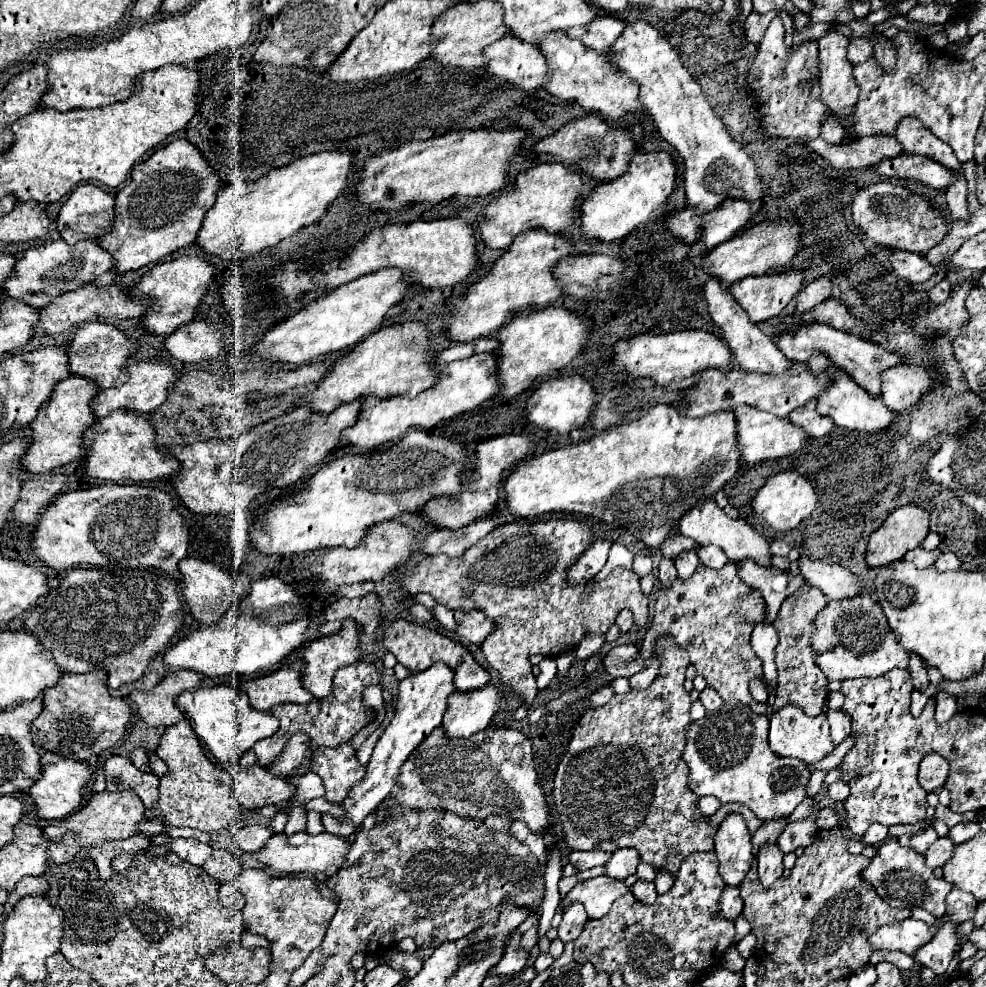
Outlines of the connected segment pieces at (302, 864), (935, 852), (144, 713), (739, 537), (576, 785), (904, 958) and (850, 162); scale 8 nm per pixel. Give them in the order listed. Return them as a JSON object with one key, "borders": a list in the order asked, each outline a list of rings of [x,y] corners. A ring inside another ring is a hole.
{"borders":[[[[300,832],[300,834],[292,834],[292,836],[286,836],[286,834],[274,834],[268,844],[258,852],[254,854],[254,858],[274,870],[280,870],[280,872],[286,872],[286,874],[306,874],[306,876],[314,876],[318,872],[324,872],[328,870],[330,866],[336,866],[340,868],[344,862],[346,862],[346,856],[350,852],[350,846],[352,842],[344,836],[334,836],[334,834],[328,834],[328,832],[322,832],[322,834],[308,834],[308,832]]],[[[944,836],[944,838],[938,838],[928,848],[928,852],[926,852],[924,858],[926,858],[926,864],[930,868],[938,868],[938,866],[942,866],[952,856],[952,852],[954,852],[954,842],[948,836]]],[[[183,670],[168,673],[168,676],[152,690],[140,692],[132,690],[130,700],[136,702],[140,718],[150,726],[172,726],[184,718],[176,706],[180,692],[197,688],[205,677],[202,674]]],[[[708,498],[708,500],[702,500],[700,504],[696,504],[690,512],[684,514],[684,518],[680,520],[678,524],[678,530],[680,534],[692,538],[698,546],[708,546],[708,544],[716,544],[724,550],[724,554],[728,556],[730,562],[742,562],[746,558],[754,560],[756,564],[764,566],[764,568],[770,568],[770,544],[768,540],[758,534],[752,526],[748,526],[742,518],[728,518],[722,508],[718,508],[718,504],[714,502],[714,498]]],[[[658,636],[656,644],[654,644],[654,652],[656,658],[660,660],[660,672],[656,676],[656,680],[652,680],[650,688],[646,690],[630,690],[628,694],[614,694],[612,700],[600,708],[592,708],[586,710],[576,728],[572,730],[572,738],[568,744],[568,750],[564,752],[556,774],[554,774],[554,806],[558,812],[558,820],[562,826],[562,840],[566,842],[566,846],[570,850],[604,850],[604,852],[616,852],[620,848],[636,848],[640,852],[642,862],[652,864],[658,872],[670,872],[676,878],[676,872],[682,864],[682,860],[686,860],[690,854],[694,852],[708,852],[714,850],[714,834],[718,830],[718,826],[714,822],[710,822],[710,818],[706,818],[700,810],[698,810],[698,796],[692,794],[692,790],[688,788],[688,766],[682,760],[682,752],[684,752],[684,744],[686,744],[686,734],[688,734],[688,724],[692,724],[694,720],[690,718],[690,694],[684,690],[684,672],[690,664],[688,660],[688,652],[684,652],[684,648],[680,648],[678,644],[672,644],[672,636]]],[[[875,951],[870,956],[869,964],[876,965],[882,961],[891,962],[899,970],[910,970],[914,963],[913,957],[903,952]]],[[[864,136],[848,144],[828,144],[822,138],[808,142],[808,146],[826,158],[832,168],[868,168],[902,152],[894,136]]]]}

